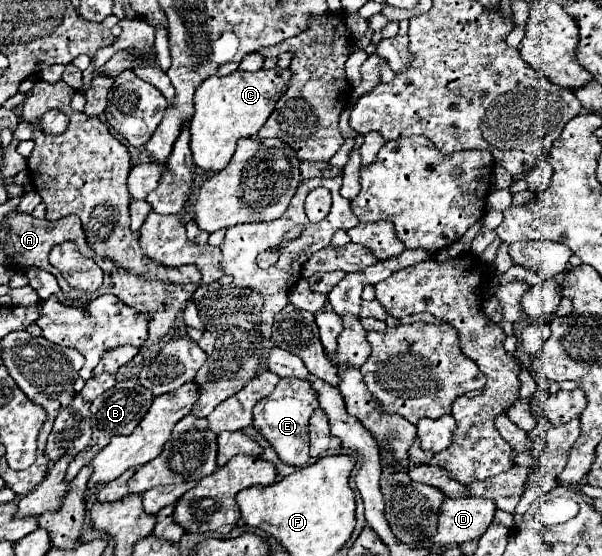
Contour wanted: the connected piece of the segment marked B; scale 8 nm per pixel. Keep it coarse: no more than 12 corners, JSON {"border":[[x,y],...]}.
{"border":[[120,381],[94,399],[92,441],[74,457],[72,481],[110,443],[148,413],[152,391]]}

